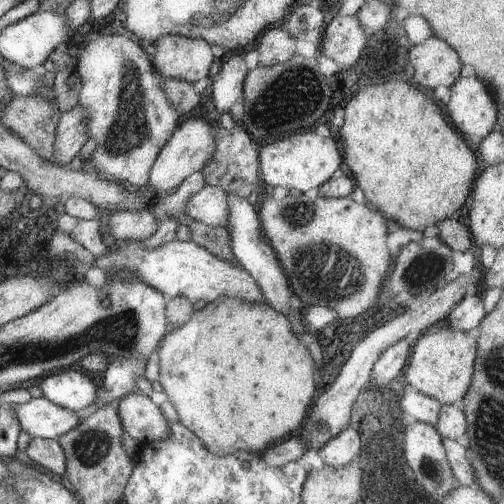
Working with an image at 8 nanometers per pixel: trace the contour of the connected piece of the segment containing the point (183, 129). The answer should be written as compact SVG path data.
M190 118L184 124L180 123L153 163L148 185L152 186L154 191L160 195L162 192L178 189L188 179L188 176L202 171L215 150L214 133L215 130L210 129L208 122L202 118Z

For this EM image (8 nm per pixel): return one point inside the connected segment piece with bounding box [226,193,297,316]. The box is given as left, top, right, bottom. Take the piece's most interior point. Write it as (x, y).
(250, 248)

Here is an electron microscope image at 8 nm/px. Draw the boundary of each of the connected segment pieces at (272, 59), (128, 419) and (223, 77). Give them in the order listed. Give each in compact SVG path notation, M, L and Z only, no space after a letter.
M270 28L264 32L264 36L258 38L258 58L263 66L290 60L294 56L294 50L296 40L280 28Z
M142 392L139 395L131 393L128 397L120 399L117 410L125 432L128 432L135 440L145 443L163 440L169 436L168 415L162 414L161 409Z
M232 54L230 60L222 64L218 80L212 82L212 102L218 112L232 112L234 115L233 107L242 99L243 83L249 72L243 59L240 54Z

